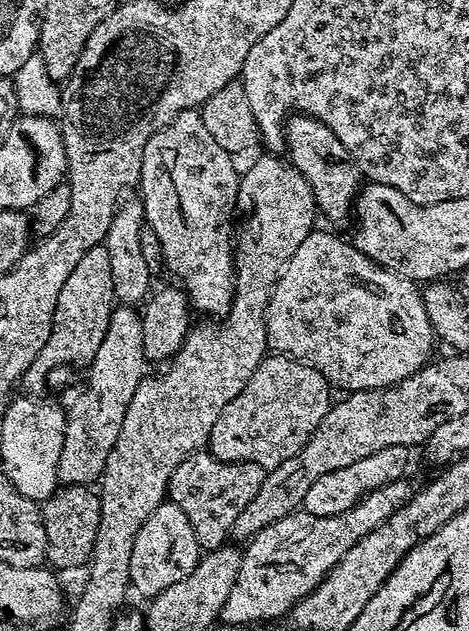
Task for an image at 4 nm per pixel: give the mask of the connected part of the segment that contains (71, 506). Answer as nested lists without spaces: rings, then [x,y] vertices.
[[[64,485],[56,488],[55,494],[47,501],[42,502],[41,512],[45,523],[45,539],[47,540],[47,559],[46,564],[59,569],[75,569],[86,566],[91,559],[93,543],[97,539],[97,527],[101,519],[100,494],[94,493],[94,488],[86,485]]]

